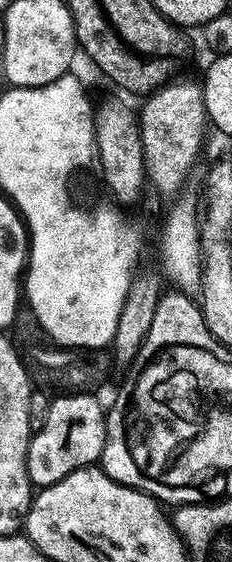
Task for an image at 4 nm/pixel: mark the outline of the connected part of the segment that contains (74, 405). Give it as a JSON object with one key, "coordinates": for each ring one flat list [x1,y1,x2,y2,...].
{"coordinates":[[58,394,49,401,46,417,41,421,42,429,30,437,30,449,26,465,31,485,39,489,68,478,81,468,97,465,106,445,106,418,104,404,94,394]]}

